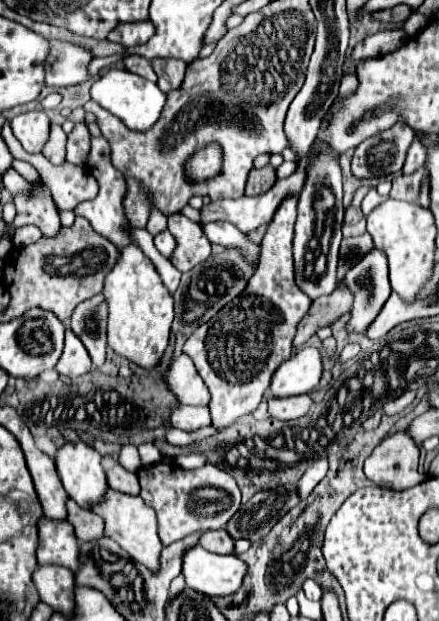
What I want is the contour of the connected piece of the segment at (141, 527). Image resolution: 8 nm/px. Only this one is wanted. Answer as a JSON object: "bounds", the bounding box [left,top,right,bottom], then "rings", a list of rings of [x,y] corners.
{"bounds":[92,490,162,572],"rings":[[[108,490],[106,500],[98,504],[98,508],[92,508],[92,510],[104,518],[108,538],[116,540],[136,562],[144,564],[150,572],[158,572],[160,552],[162,552],[162,542],[158,536],[158,520],[156,520],[154,510],[146,506],[140,496],[130,496],[130,494]]]}

